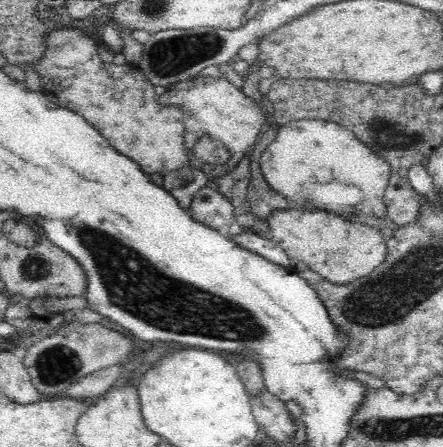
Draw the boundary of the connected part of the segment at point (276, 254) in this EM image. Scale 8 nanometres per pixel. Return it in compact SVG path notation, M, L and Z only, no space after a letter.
M249 231L237 235L229 235L229 238L241 248L246 248L275 264L289 267L288 254L272 238L267 239Z

